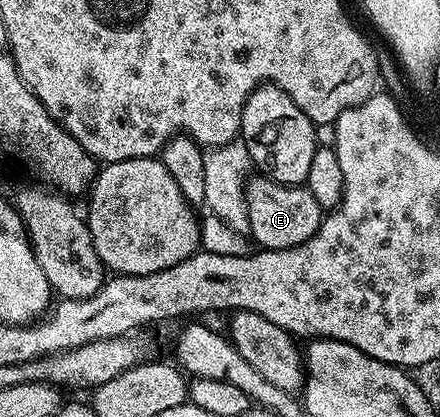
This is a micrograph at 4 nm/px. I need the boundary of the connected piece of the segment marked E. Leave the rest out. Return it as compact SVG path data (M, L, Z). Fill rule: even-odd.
M254 175L246 183L247 218L249 219L250 237L258 240L262 249L294 248L318 230L323 219L323 210L319 202L309 193L308 188L295 184L280 184L267 176Z

